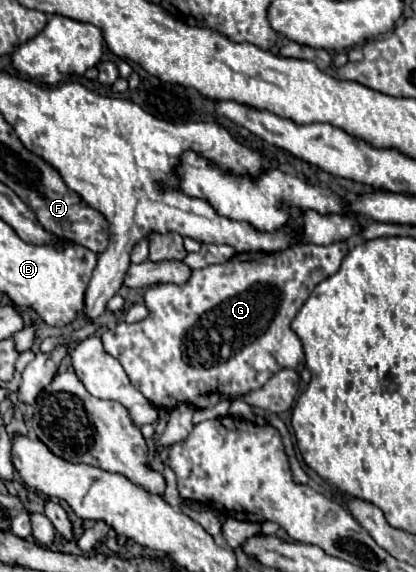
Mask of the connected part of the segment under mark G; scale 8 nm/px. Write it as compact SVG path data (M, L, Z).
M334 242L334 244L328 244L328 246L296 244L296 246L290 246L284 252L274 252L274 254L268 254L268 252L252 252L252 254L250 252L242 252L242 254L236 254L234 258L230 258L224 264L216 264L216 266L206 266L202 270L194 270L184 284L154 284L154 286L148 286L148 290L144 292L144 306L148 308L148 316L142 322L136 322L136 324L120 322L114 330L106 328L106 334L102 330L104 350L108 350L108 354L112 354L114 358L120 360L120 364L124 366L124 370L126 370L126 374L130 378L130 382L134 384L134 388L140 390L158 408L174 408L174 406L178 406L182 402L188 402L188 404L192 404L196 408L212 408L224 398L234 398L238 394L246 394L250 390L258 390L270 380L272 374L280 372L282 368L296 368L304 360L302 342L292 332L290 322L294 320L294 316L298 314L302 304L308 300L308 296L312 294L314 286L318 282L322 282L324 278L332 276L340 268L340 262L346 256L346 252L348 252L348 244L346 242Z

